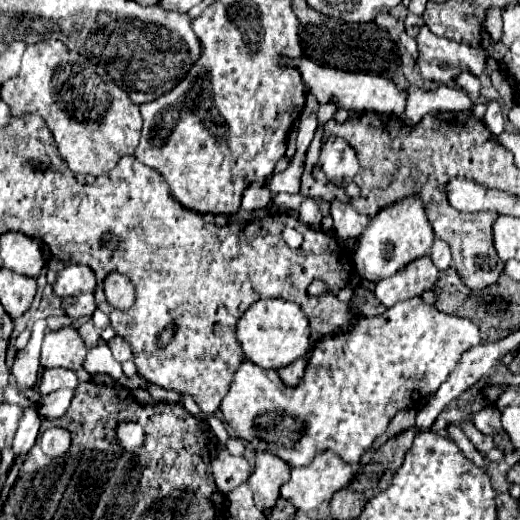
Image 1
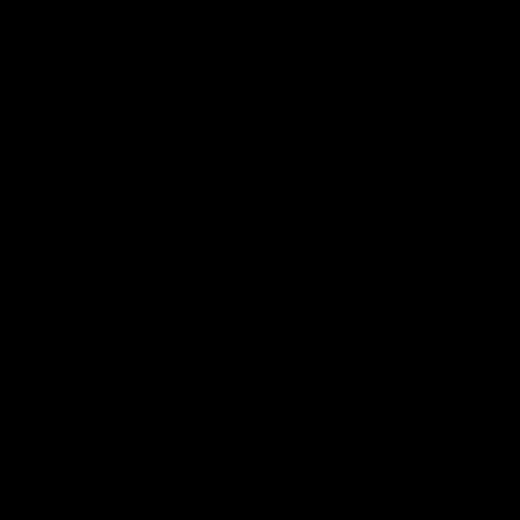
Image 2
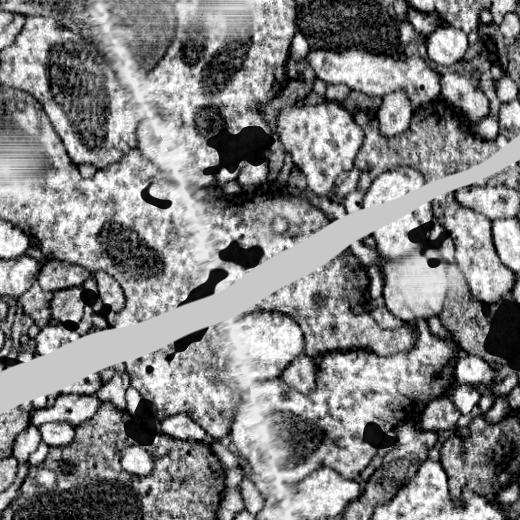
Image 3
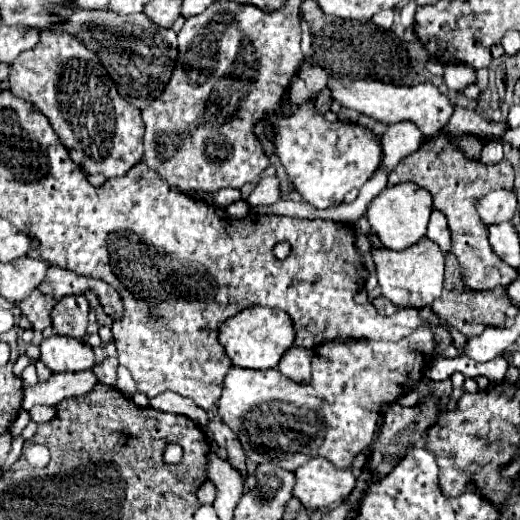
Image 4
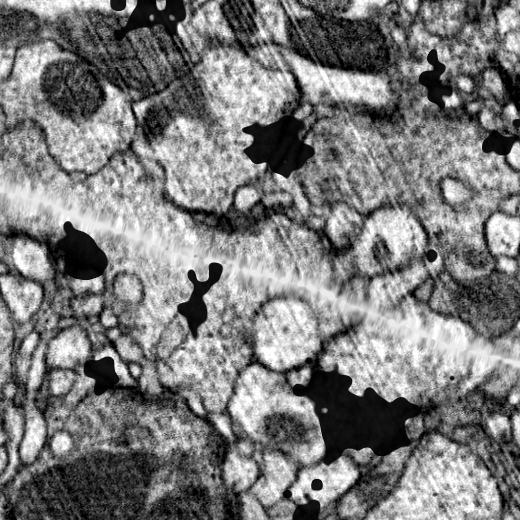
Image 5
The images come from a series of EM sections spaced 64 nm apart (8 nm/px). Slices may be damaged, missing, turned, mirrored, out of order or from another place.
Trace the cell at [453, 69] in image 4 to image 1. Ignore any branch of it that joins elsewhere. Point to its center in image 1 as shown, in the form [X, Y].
[467, 80]

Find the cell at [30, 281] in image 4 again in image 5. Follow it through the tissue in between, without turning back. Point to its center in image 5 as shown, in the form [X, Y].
[23, 299]

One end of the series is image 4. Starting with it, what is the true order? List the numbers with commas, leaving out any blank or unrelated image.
4, 3, 1, 5

